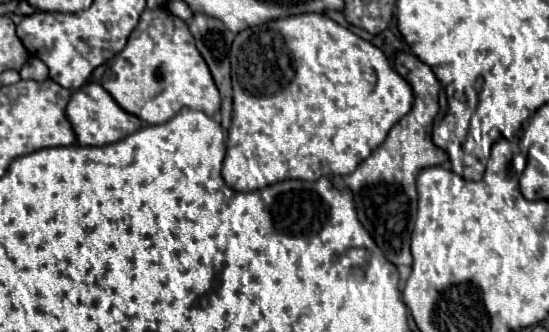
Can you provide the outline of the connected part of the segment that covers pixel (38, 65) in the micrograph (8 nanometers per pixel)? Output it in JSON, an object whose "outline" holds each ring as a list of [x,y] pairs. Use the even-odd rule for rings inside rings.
{"outline":[[[31,57],[23,69],[19,71],[21,79],[33,79],[33,81],[43,81],[43,79],[49,79],[49,71],[47,71],[47,65],[41,61],[41,59],[35,59]]]}

